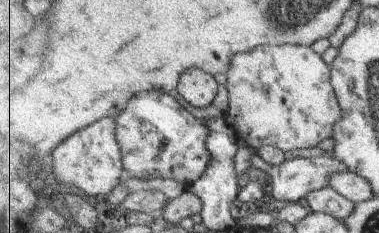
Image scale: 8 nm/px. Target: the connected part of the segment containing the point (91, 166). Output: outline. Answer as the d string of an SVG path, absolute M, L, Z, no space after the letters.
M111 116L67 137L61 145L58 145L53 156L54 163L51 167L53 179L71 187L76 186L91 196L105 197L123 181L125 171L122 147L118 141L118 123Z

